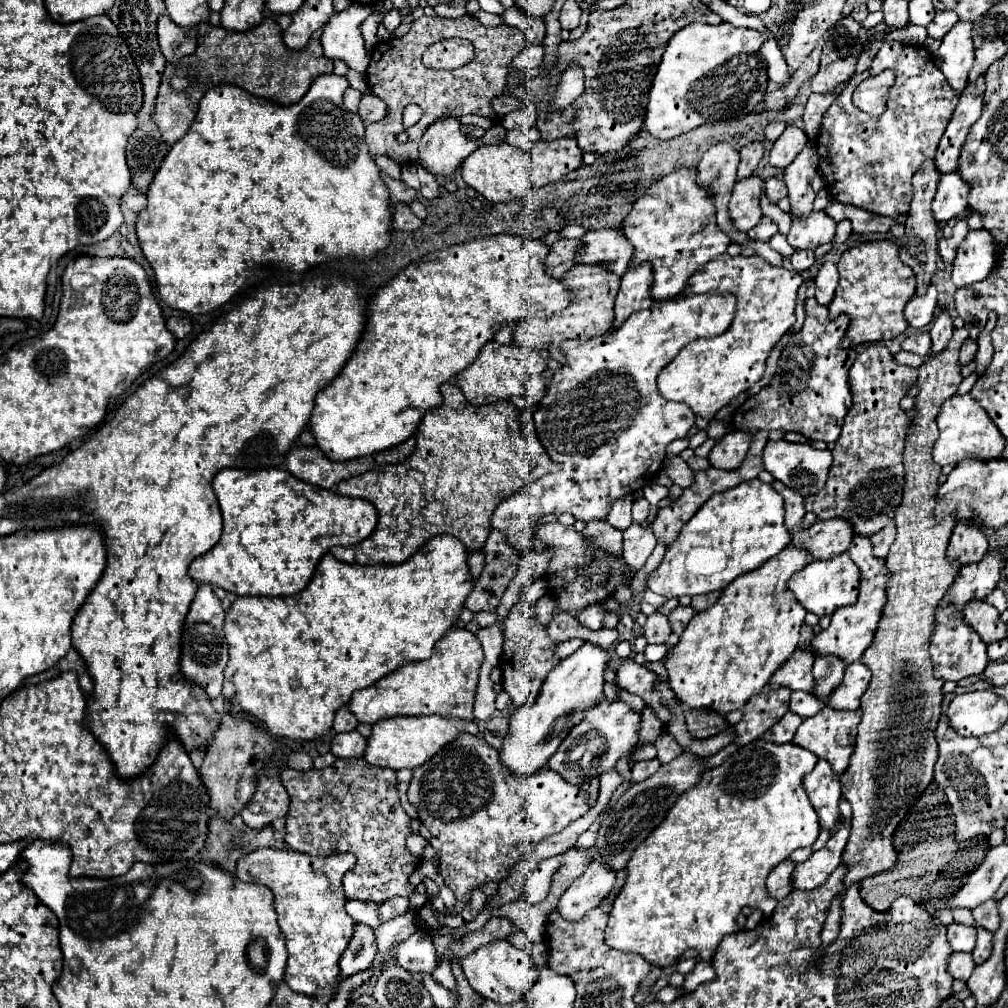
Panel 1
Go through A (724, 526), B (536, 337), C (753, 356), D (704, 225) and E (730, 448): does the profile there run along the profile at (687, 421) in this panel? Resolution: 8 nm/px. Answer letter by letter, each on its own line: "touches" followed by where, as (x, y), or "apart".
A: apart
B: touches (591, 336)
C: touches (691, 342)
D: touches (667, 298)
E: apart

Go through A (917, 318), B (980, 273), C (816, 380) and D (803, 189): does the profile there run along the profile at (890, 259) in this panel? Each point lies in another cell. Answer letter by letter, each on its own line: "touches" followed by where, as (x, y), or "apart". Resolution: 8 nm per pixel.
A: touches (904, 309)
B: apart
C: touches (846, 327)
D: apart

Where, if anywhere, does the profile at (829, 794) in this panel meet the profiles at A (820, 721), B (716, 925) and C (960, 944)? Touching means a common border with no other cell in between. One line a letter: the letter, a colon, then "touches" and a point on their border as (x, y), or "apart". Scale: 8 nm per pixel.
A: touches (830, 765)
B: touches (808, 797)
C: apart

